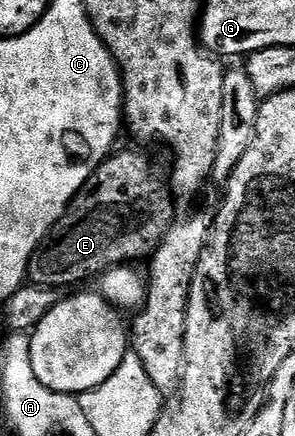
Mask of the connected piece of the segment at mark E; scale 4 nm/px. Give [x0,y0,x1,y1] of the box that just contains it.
[28,153,172,287]

